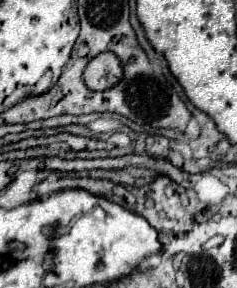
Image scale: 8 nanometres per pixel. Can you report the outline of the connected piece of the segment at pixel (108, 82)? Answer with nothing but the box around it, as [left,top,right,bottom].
[85,52,123,90]

